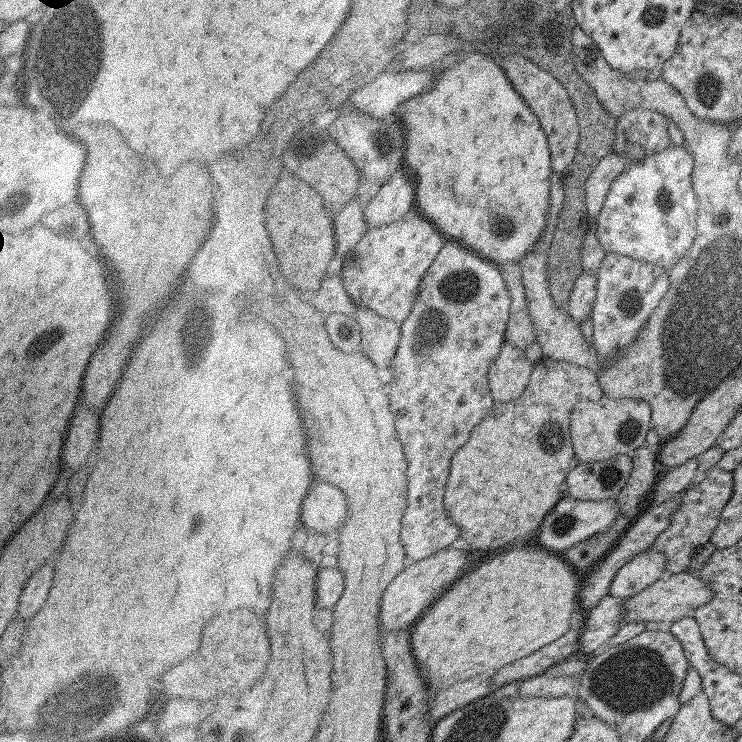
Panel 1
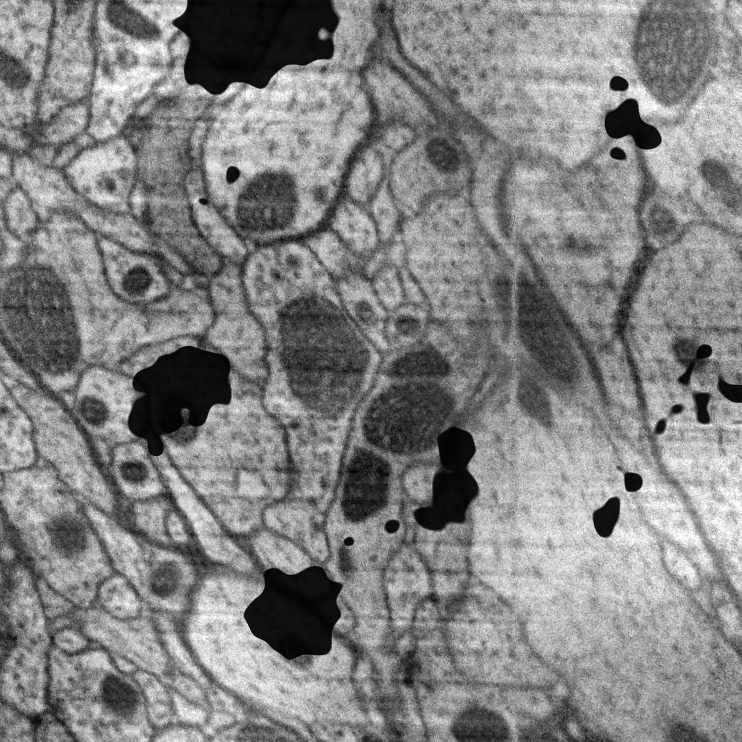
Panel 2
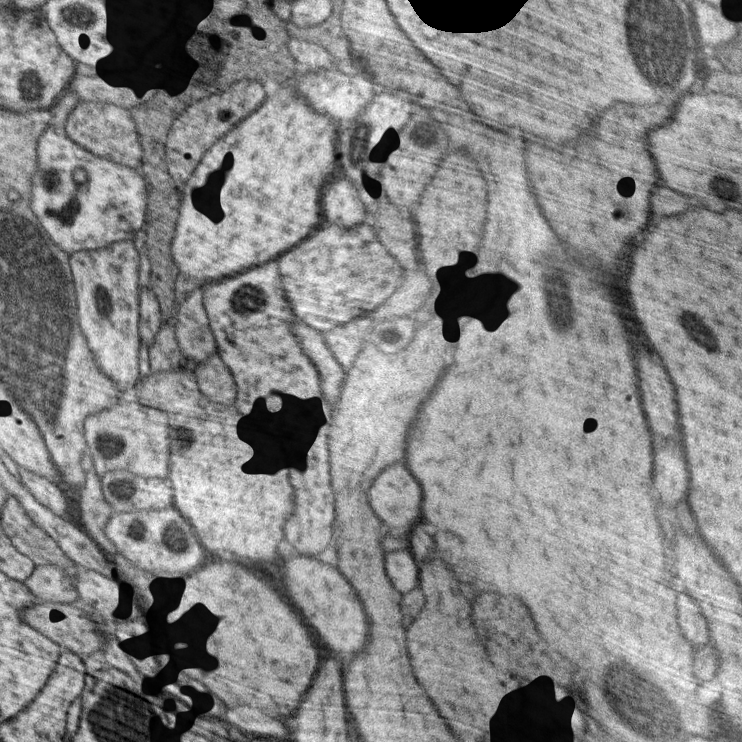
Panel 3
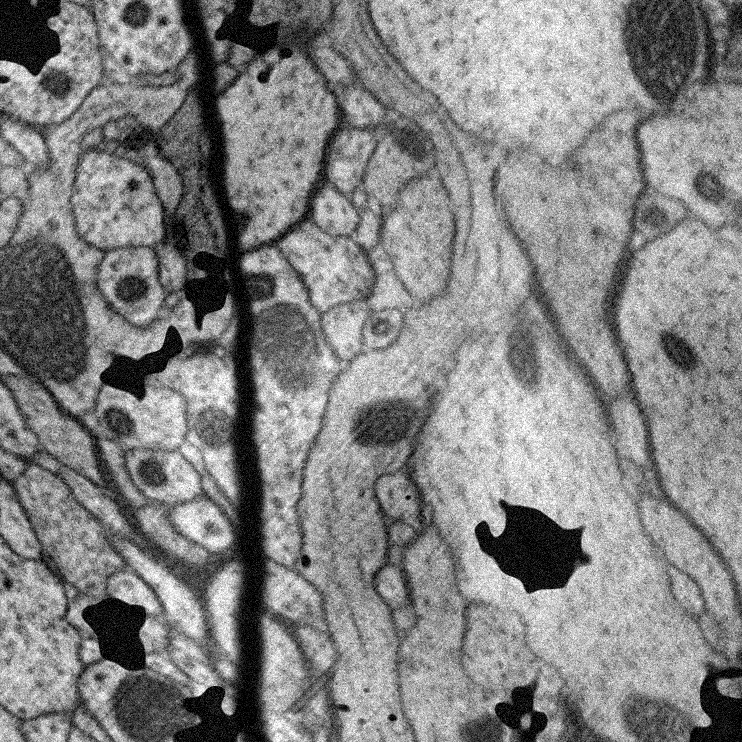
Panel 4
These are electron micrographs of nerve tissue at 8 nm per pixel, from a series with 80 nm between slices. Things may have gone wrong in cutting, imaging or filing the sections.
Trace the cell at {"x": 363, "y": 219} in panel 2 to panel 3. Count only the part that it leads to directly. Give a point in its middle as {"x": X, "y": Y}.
{"x": 338, "y": 205}

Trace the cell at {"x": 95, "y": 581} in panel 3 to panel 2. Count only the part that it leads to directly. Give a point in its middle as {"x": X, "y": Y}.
{"x": 116, "y": 596}

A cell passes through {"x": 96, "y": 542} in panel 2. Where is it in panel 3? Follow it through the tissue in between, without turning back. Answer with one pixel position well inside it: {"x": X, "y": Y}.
{"x": 27, "y": 537}

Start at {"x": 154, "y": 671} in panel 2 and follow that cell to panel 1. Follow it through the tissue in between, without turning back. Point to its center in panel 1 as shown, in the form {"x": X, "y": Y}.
{"x": 669, "y": 600}

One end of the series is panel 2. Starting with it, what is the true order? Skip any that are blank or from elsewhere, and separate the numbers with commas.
2, 4, 1, 3

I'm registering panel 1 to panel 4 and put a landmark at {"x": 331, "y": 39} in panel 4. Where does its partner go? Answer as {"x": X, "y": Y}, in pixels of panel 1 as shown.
{"x": 398, "y": 37}

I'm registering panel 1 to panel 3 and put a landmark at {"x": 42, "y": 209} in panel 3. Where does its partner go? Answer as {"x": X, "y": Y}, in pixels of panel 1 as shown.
{"x": 703, "y": 225}

